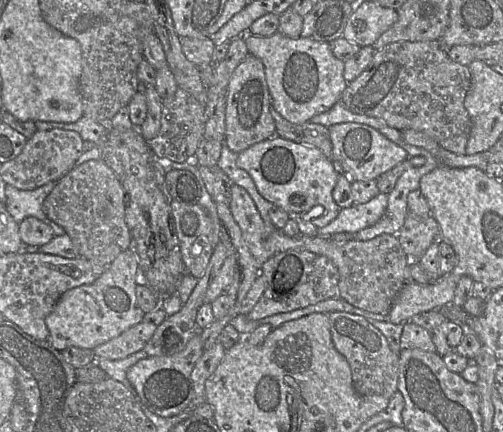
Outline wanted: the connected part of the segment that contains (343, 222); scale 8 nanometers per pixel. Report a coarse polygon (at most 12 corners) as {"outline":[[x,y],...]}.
{"outline":[[388,194],[342,208],[319,229],[330,238],[355,234],[379,221]]}

